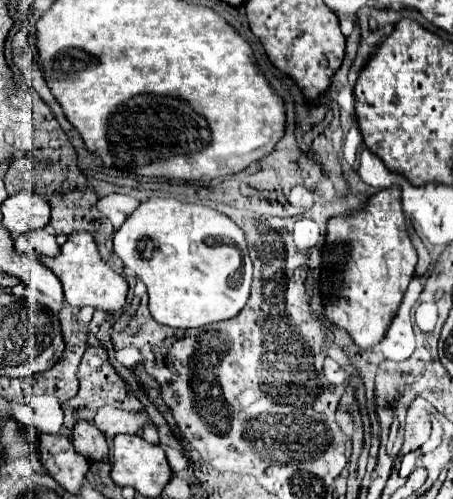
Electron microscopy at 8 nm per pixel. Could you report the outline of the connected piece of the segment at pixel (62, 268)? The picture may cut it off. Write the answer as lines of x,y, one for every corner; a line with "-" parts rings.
75,231
67,237
67,241
61,247
61,253
57,257
43,257
41,259
61,281
65,301
73,307
91,305
101,311
119,311
125,307
125,289
127,279
123,275
117,275
99,255
95,237
87,231

